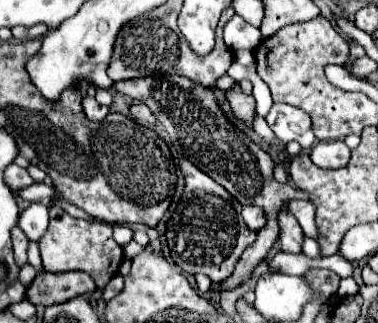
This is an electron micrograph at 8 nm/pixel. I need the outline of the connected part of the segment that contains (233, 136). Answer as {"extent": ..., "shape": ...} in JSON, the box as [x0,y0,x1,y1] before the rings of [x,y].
{"extent":[113,76,301,294],"shape":[[[145,76],[145,78],[121,80],[113,86],[117,92],[131,96],[133,100],[139,100],[139,102],[147,102],[151,98],[151,110],[159,120],[159,124],[163,126],[163,130],[167,130],[167,136],[179,156],[185,156],[187,160],[191,160],[199,170],[203,170],[215,182],[219,182],[241,204],[257,204],[267,212],[267,218],[269,218],[267,226],[259,230],[257,242],[241,254],[233,276],[229,276],[229,280],[221,284],[215,284],[211,290],[219,294],[221,290],[233,288],[249,280],[255,264],[267,256],[267,252],[271,250],[271,246],[279,236],[277,212],[281,210],[281,204],[285,200],[301,198],[301,192],[289,184],[279,182],[273,176],[273,170],[275,170],[273,158],[259,144],[251,142],[251,138],[245,132],[241,132],[225,116],[211,88],[205,88],[183,76],[165,76],[165,78]]]}

